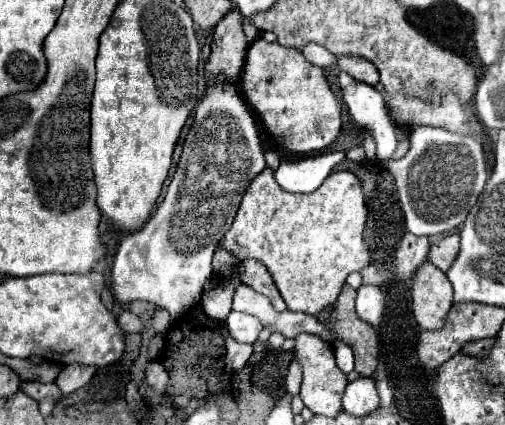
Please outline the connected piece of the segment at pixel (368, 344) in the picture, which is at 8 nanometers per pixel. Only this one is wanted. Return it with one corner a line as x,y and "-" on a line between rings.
345,286
335,304
335,334
341,342
353,348
355,352
355,370
363,378
375,378
377,356
379,356
379,338
371,324
359,320
355,314
355,290

